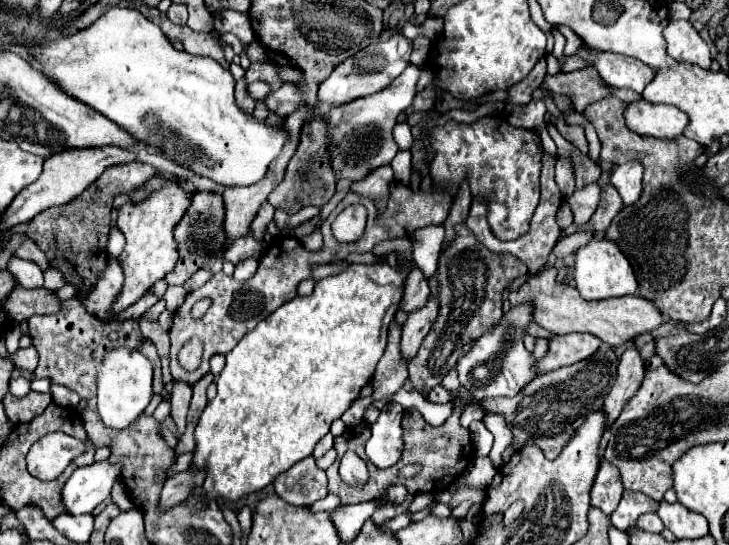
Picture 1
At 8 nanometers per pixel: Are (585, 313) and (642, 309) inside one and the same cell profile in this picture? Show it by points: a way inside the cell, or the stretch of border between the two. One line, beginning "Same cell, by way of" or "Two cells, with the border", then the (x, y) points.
Same cell, by way of (614, 316)

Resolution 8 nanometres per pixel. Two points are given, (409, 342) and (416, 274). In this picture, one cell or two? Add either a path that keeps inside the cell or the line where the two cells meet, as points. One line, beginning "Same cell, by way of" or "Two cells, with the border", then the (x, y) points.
Two cells, with the border (409, 315), (412, 314), (412, 312), (415, 312), (416, 310), (421, 310), (422, 308), (425, 308), (425, 305), (429, 302), (429, 299), (431, 297)

